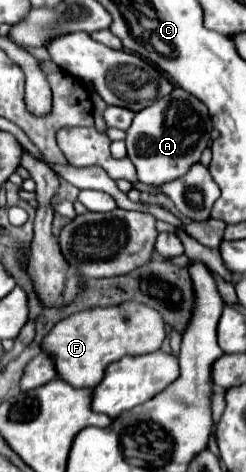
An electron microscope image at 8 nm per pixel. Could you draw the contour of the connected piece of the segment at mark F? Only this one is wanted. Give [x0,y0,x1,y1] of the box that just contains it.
[44,302,166,388]

